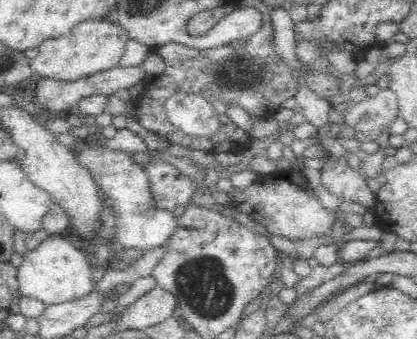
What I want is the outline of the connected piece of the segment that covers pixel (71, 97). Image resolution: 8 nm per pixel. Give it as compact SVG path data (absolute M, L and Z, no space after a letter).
M112 67L106 69L102 73L96 73L94 77L86 77L74 83L64 83L64 81L52 81L52 79L38 79L34 85L34 99L38 103L38 107L44 107L50 113L56 115L68 115L72 111L76 111L76 105L90 95L114 95L120 89L130 89L132 85L144 81L144 67Z

